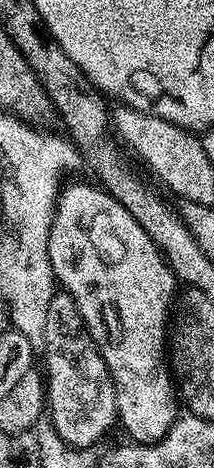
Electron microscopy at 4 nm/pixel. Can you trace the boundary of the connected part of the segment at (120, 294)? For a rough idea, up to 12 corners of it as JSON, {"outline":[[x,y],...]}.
{"outline":[[95,183],[62,186],[47,244],[109,367],[118,424],[180,416],[177,282]]}

